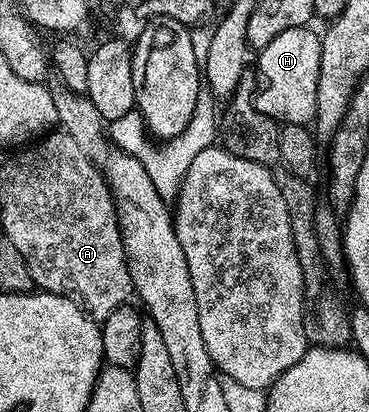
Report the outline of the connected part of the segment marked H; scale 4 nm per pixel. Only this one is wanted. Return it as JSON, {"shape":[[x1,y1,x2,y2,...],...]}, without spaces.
{"shape":[[311,26,295,27,294,29,286,29,286,33,278,33,278,37,274,37,274,41,270,41,270,45,259,48,256,59,256,79,254,78,254,102,257,109,266,117,276,120,277,124,285,123,303,123,311,124,316,117,316,102,318,101,318,65,320,64,320,35,312,32]]}

